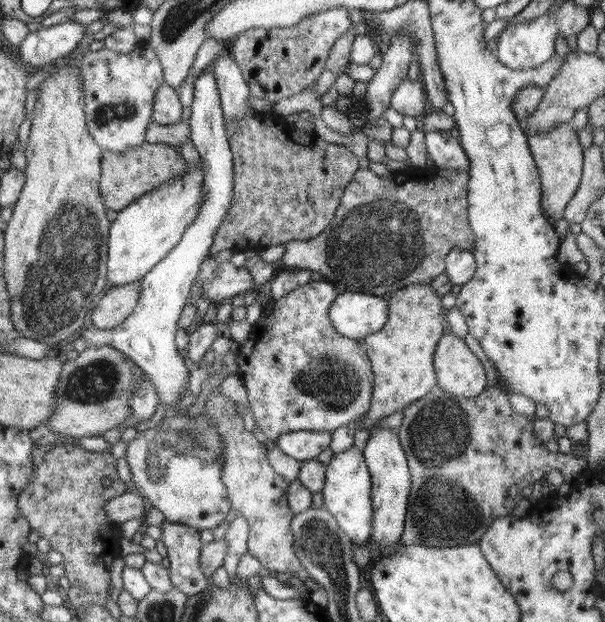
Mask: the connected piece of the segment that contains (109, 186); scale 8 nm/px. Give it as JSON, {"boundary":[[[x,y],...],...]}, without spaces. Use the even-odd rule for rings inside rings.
{"boundary":[[[145,142],[139,147],[129,147],[125,153],[111,153],[103,151],[101,157],[101,179],[99,193],[105,206],[119,211],[145,195],[169,183],[173,179],[183,178],[188,173],[187,161],[180,155],[177,148],[165,143]]]}

